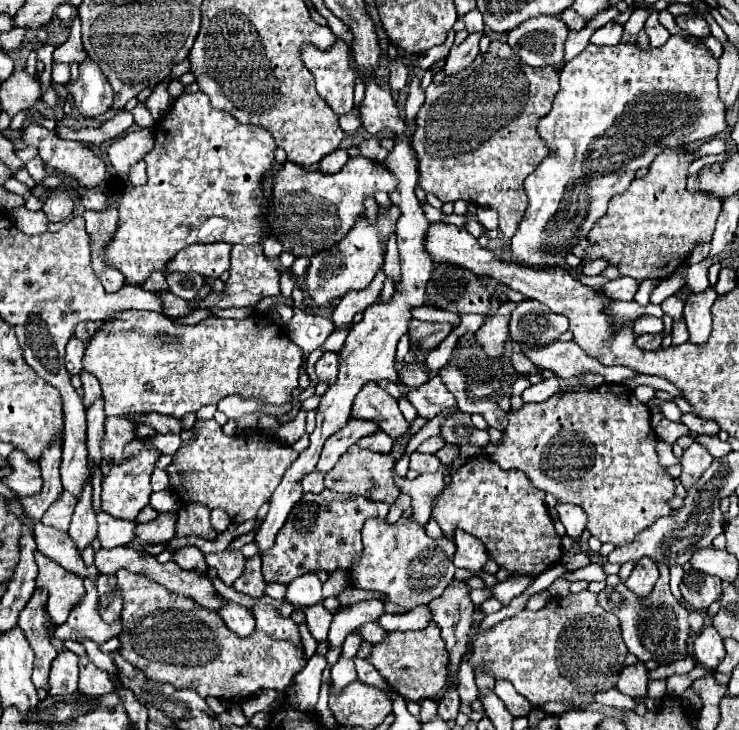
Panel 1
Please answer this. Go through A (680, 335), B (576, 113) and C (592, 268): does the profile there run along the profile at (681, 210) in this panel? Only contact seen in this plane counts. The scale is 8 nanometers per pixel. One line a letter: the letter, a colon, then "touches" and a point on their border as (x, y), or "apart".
A: apart
B: touches (607, 207)
C: touches (597, 258)

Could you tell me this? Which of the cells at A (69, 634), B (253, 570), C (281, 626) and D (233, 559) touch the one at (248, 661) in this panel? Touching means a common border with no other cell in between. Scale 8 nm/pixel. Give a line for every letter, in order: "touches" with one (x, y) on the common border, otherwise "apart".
A: touches (121, 627)
B: apart
C: touches (277, 638)
D: apart

